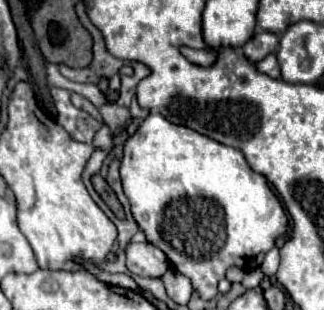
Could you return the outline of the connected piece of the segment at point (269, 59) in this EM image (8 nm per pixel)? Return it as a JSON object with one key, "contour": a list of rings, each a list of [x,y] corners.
{"contour":[[[267,54],[261,62],[257,62],[257,70],[271,76],[271,78],[281,78],[281,70],[277,66],[277,56],[275,54]]]}

